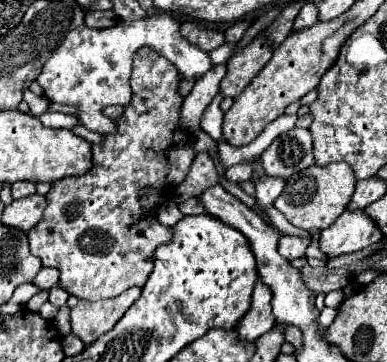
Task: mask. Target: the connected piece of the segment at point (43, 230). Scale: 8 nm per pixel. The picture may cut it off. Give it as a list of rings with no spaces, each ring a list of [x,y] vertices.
[[[142,47],[134,55],[132,67],[132,101],[126,105],[124,115],[116,121],[118,131],[104,135],[100,145],[92,145],[94,165],[82,177],[66,177],[52,185],[46,195],[48,207],[42,221],[28,233],[32,255],[42,259],[44,267],[56,267],[60,271],[60,287],[80,299],[108,299],[116,297],[132,285],[142,287],[152,273],[154,249],[172,237],[172,229],[160,225],[156,219],[148,219],[142,211],[138,195],[144,187],[170,189],[184,181],[196,151],[190,145],[190,133],[178,127],[178,113],[182,99],[178,97],[178,71],[176,67],[158,55],[150,47]]]

